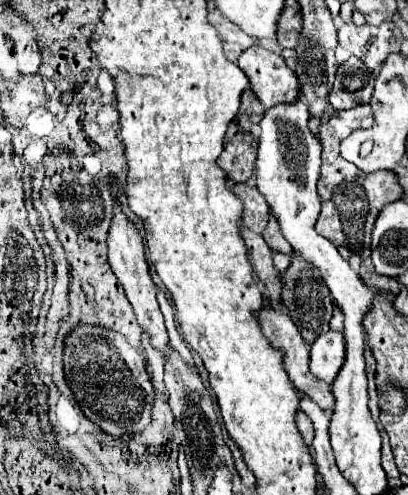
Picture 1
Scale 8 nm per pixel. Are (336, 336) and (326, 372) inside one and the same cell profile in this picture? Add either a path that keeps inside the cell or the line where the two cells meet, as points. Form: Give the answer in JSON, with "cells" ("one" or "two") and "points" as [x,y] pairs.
{"cells":"one","points":[[332,351]]}

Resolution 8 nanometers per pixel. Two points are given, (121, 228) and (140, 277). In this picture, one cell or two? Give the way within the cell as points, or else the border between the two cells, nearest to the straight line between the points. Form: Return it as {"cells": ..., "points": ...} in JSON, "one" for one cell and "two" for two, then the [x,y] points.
{"cells":"one","points":[[129,252],[140,265]]}

